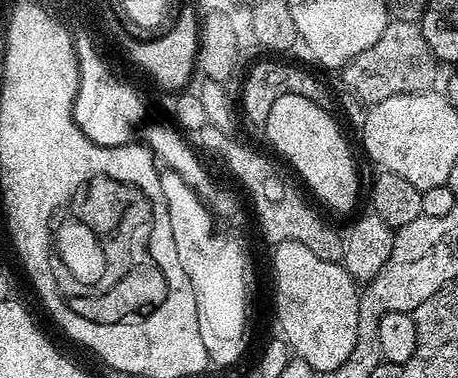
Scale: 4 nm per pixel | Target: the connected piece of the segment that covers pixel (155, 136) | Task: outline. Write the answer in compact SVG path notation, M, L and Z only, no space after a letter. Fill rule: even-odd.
M71 31L71 34L75 43L80 40L76 45L80 81L72 113L82 134L86 134L86 138L90 138L95 144L122 146L133 143L137 139L136 131L141 127L139 139L151 148L153 156L165 169L172 169L182 176L185 182L211 208L214 217L220 220L221 218L224 220L238 219L240 216L239 198L234 193L227 192L222 185L212 181L211 174L204 169L203 162L205 163L205 161L198 155L197 149L171 123L159 124L158 121L152 120L149 124L144 124L144 119L148 116L148 108L144 105L143 98L123 79L112 80L112 76L108 76L108 72L104 72L104 64L100 64L100 60L96 60L96 52L92 52L92 44L88 44L88 36L84 36L84 32Z

